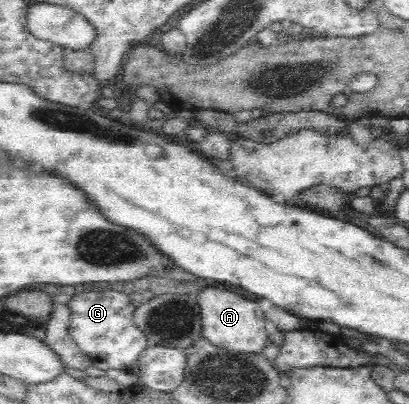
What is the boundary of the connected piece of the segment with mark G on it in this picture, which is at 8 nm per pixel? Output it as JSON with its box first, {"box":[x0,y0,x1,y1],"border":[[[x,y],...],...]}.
{"box":[69,289,147,371],"border":[[[107,289],[101,293],[85,291],[74,295],[69,301],[71,321],[69,335],[76,341],[77,349],[91,359],[92,366],[100,370],[128,371],[138,355],[147,346],[147,338],[133,321],[135,306],[131,304],[128,290],[125,293]]]}

